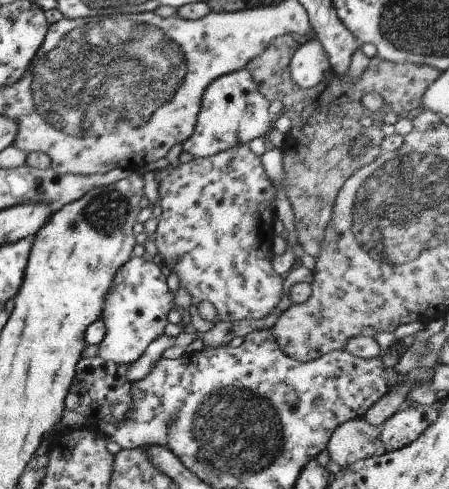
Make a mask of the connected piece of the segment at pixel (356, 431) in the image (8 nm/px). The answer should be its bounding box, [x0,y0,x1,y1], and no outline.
[327,418,384,468]

